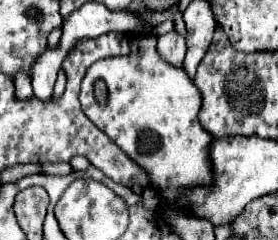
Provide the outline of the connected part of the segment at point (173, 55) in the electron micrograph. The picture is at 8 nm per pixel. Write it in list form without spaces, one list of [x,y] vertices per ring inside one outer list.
[[[169,31],[165,35],[159,35],[159,55],[175,67],[181,67],[185,57],[185,39],[177,31]]]

